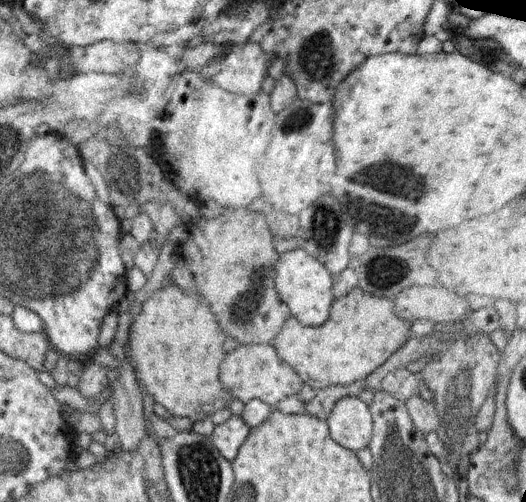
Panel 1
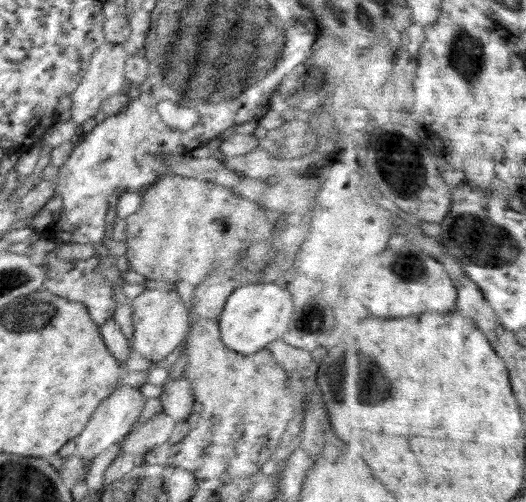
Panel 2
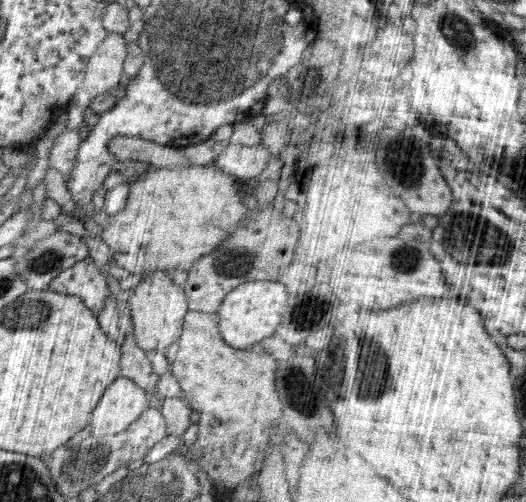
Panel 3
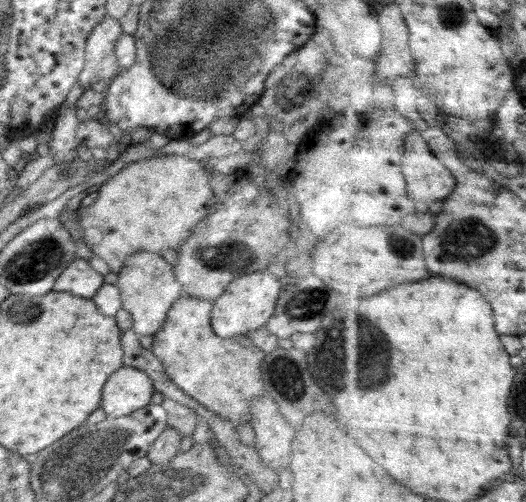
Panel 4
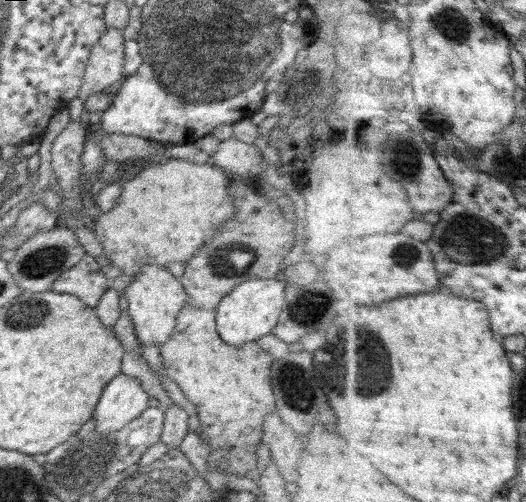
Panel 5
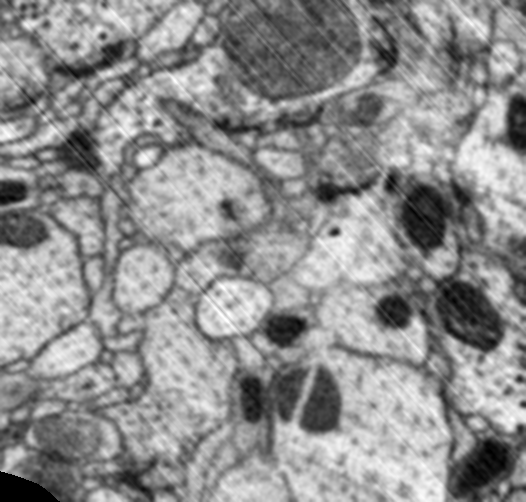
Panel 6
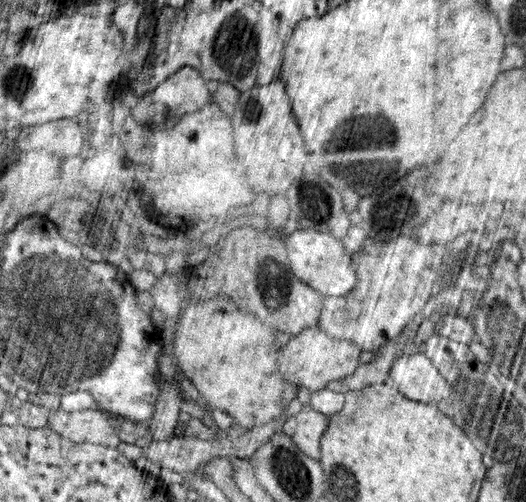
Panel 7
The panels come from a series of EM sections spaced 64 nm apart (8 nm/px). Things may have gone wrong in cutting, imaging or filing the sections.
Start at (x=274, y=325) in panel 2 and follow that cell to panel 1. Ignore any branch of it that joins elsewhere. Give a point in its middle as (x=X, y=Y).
(x=304, y=283)

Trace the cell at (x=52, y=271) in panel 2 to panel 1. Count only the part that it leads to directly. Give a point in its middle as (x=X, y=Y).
(x=227, y=437)

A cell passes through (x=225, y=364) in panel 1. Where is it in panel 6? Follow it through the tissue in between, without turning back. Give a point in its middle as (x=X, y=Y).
(x=144, y=277)

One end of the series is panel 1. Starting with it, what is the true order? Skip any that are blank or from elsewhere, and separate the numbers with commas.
1, 4, 7, 5, 3, 6, 2

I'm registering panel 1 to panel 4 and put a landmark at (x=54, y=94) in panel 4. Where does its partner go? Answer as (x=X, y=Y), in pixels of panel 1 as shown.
(x=48, y=400)

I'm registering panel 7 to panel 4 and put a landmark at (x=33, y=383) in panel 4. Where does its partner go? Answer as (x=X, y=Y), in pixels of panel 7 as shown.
(x=413, y=470)

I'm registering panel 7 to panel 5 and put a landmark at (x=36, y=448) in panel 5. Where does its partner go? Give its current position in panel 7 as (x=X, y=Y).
(x=477, y=462)

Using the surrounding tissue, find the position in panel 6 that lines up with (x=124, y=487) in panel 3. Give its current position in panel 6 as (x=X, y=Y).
(x=51, y=425)

